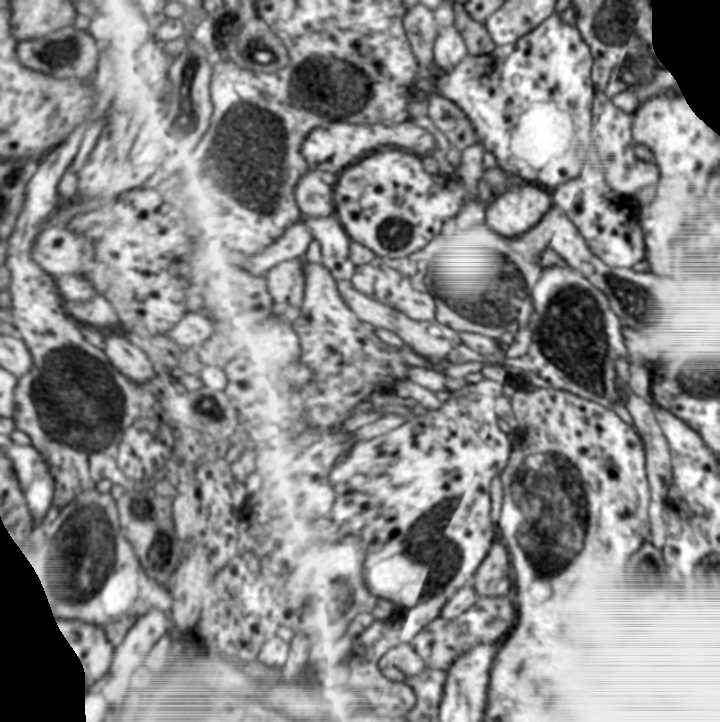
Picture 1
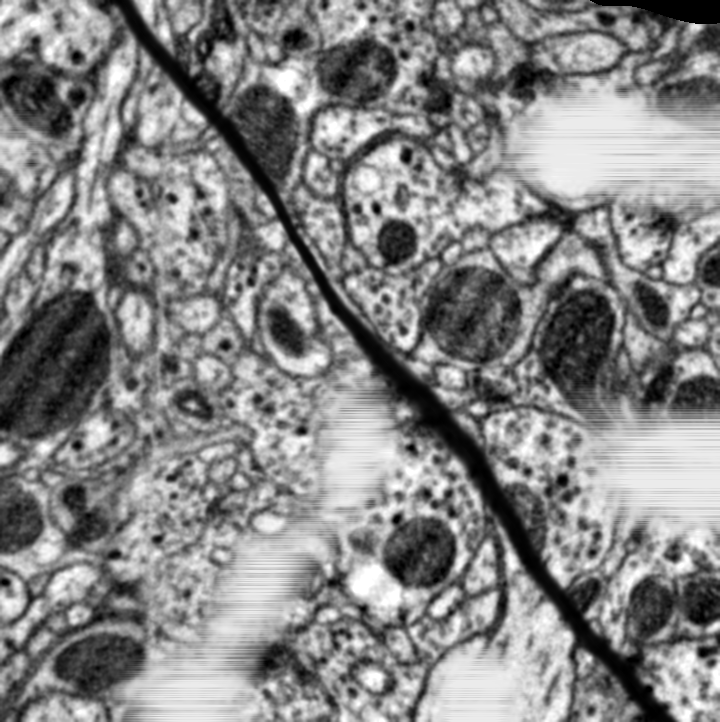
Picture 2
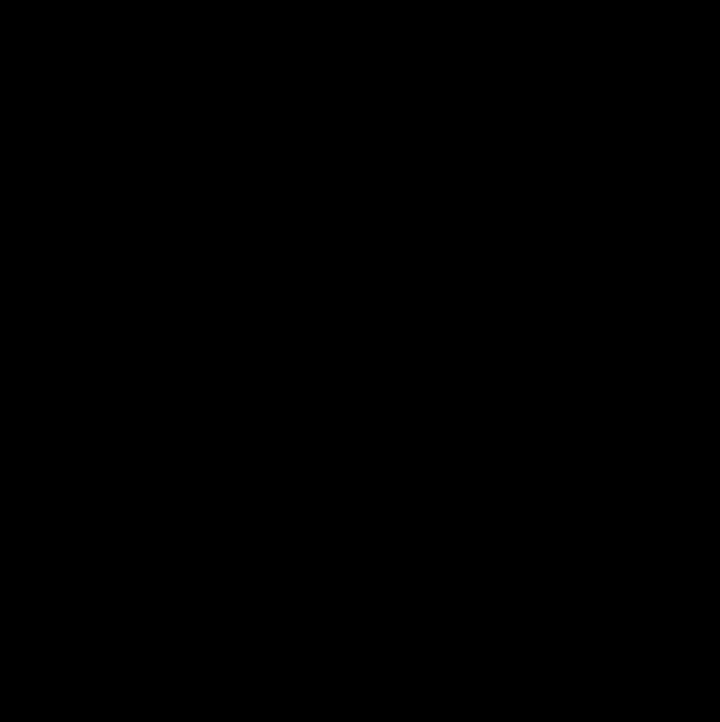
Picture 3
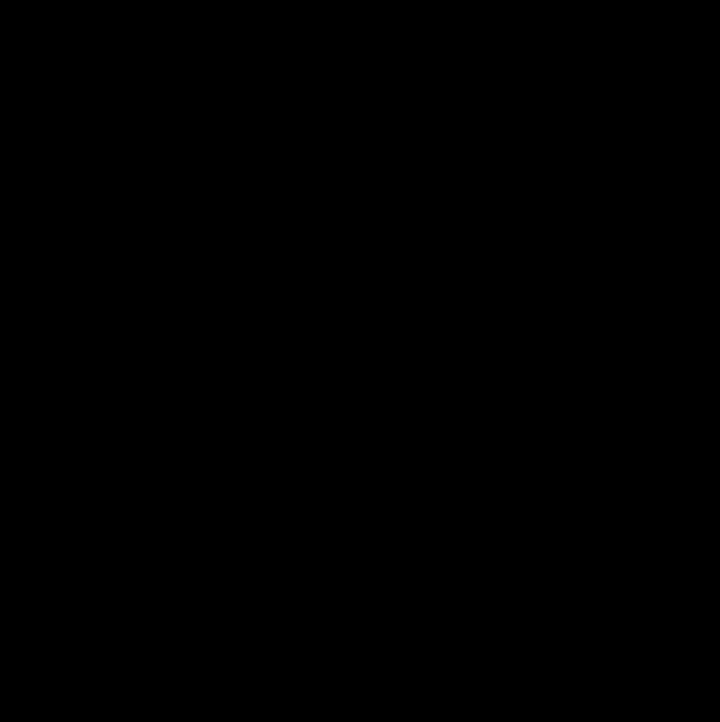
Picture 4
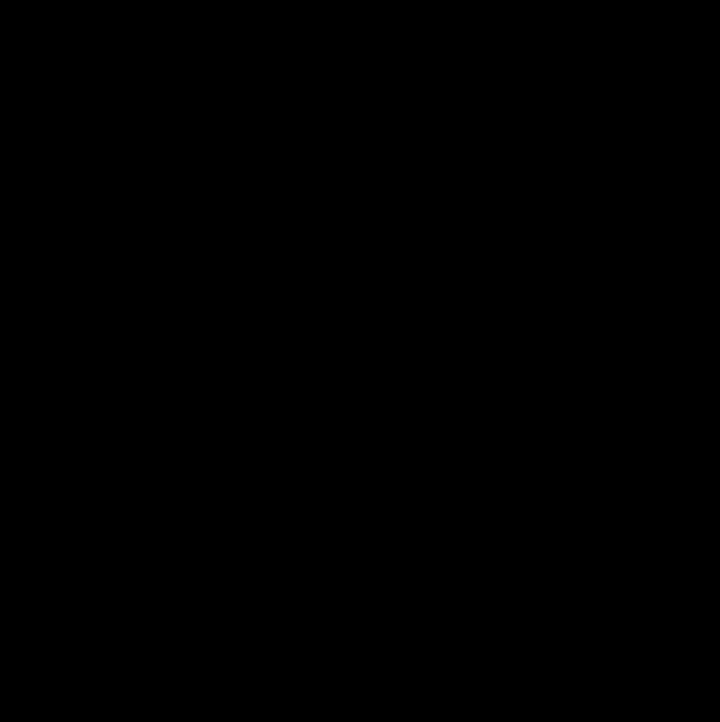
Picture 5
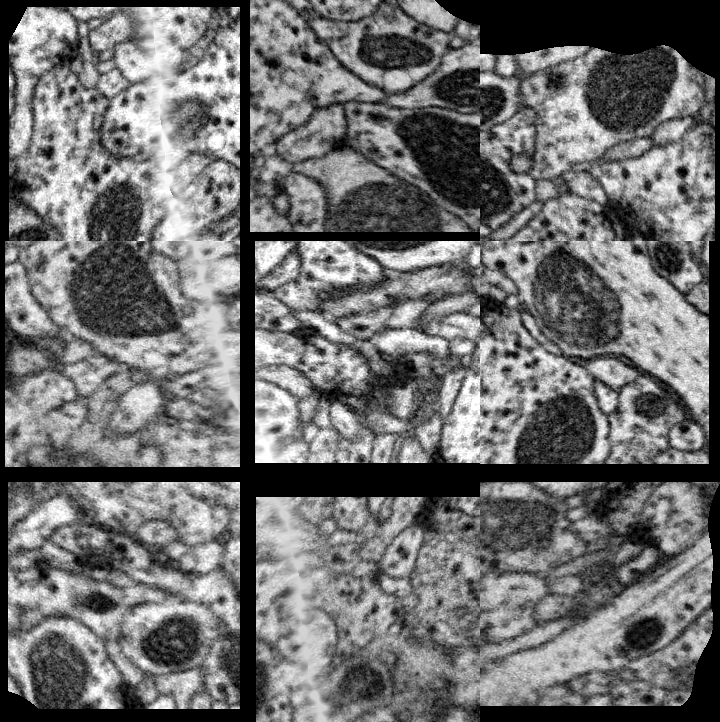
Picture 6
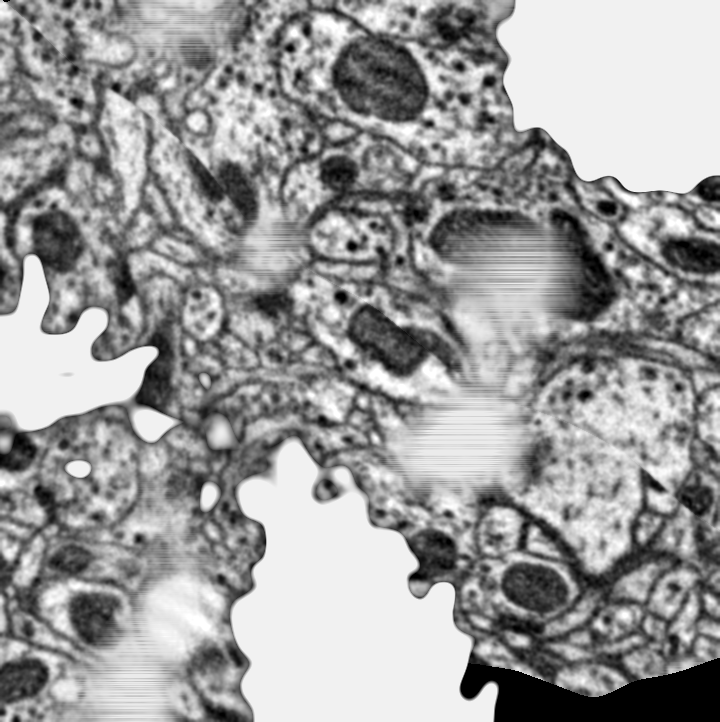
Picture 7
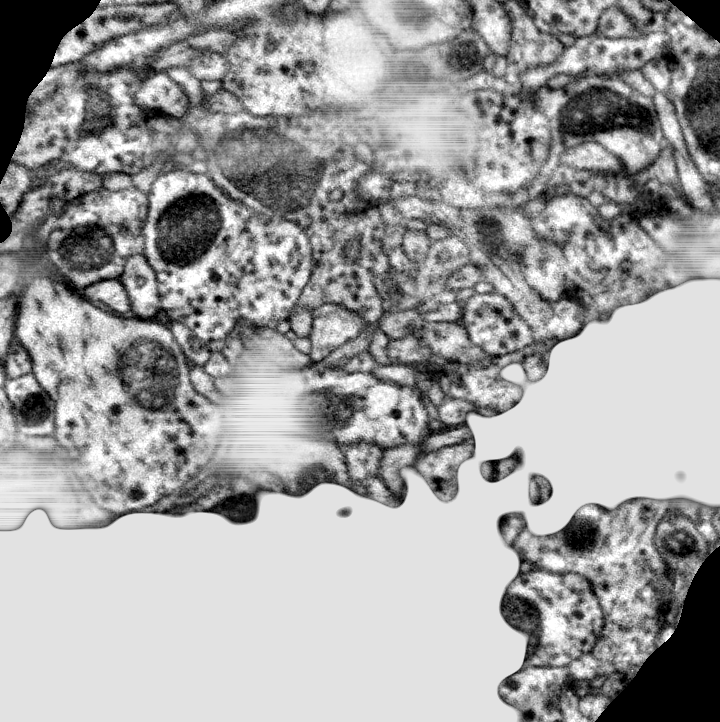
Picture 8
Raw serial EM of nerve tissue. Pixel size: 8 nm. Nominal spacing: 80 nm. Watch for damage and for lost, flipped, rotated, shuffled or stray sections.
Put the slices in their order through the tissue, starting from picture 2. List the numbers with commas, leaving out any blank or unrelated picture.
2, 1, 6, 8, 7

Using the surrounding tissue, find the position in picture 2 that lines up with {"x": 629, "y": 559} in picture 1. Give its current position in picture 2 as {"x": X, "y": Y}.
{"x": 573, "y": 581}

